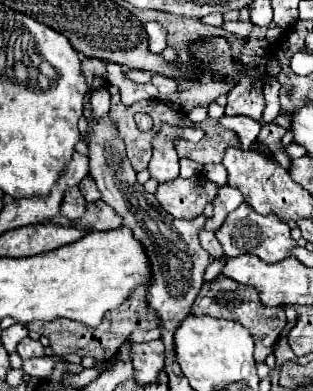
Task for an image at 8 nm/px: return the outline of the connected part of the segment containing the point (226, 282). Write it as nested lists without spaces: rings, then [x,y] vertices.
[[[216,276],[212,282],[204,282],[194,304],[192,304],[192,314],[208,314],[214,318],[224,318],[224,320],[234,320],[240,322],[244,328],[250,330],[254,342],[256,342],[256,362],[264,362],[268,354],[272,354],[272,346],[274,346],[274,338],[280,336],[282,328],[286,326],[286,314],[284,308],[264,308],[258,292],[250,286],[238,284],[236,280],[228,278],[228,276]]]

